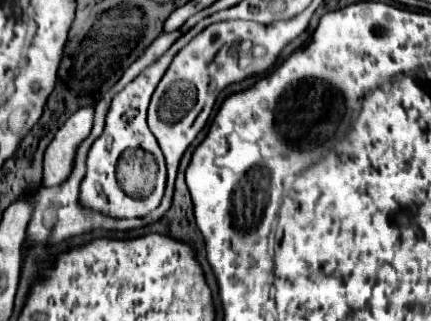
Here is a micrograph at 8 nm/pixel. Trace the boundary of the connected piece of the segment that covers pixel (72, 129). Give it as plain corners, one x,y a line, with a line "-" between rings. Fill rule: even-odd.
81,107
63,123
63,127
59,127
55,139
49,143
45,151
43,185
59,185
63,183
63,179
67,179
75,147
81,143
83,137
91,133
93,115
95,115
93,107

